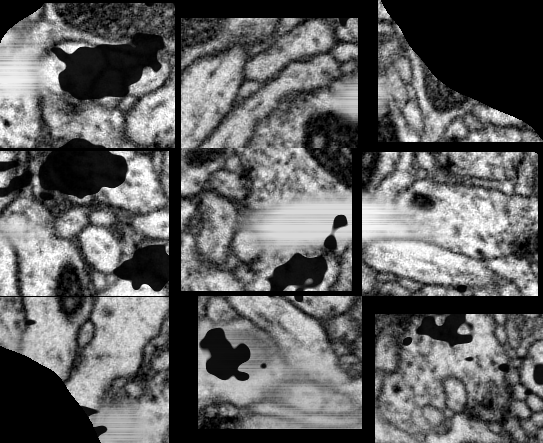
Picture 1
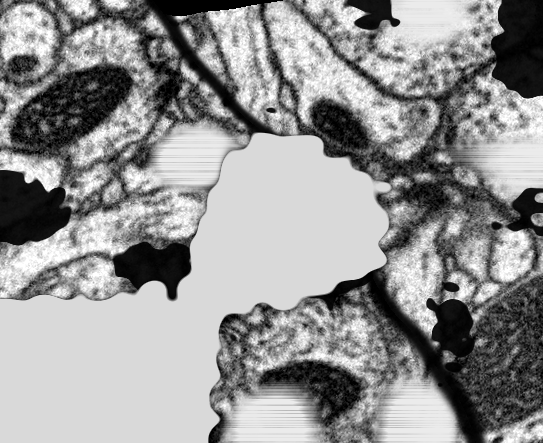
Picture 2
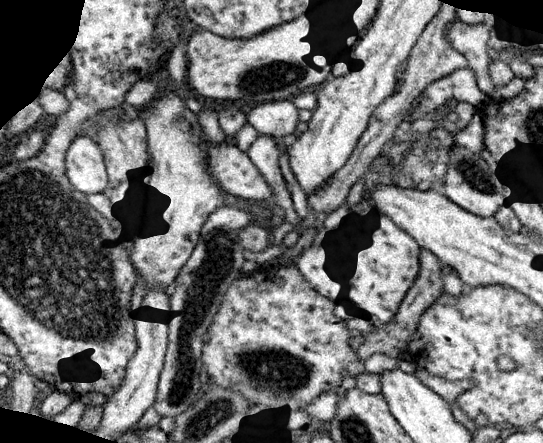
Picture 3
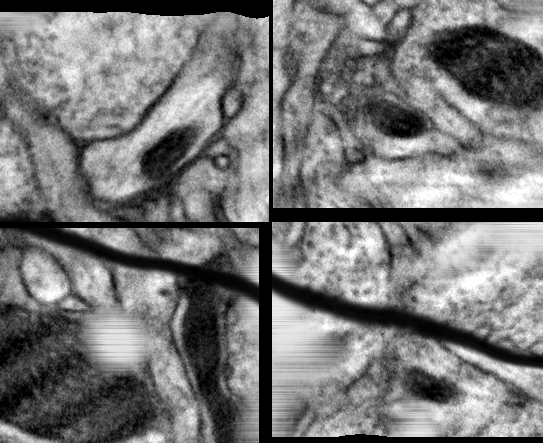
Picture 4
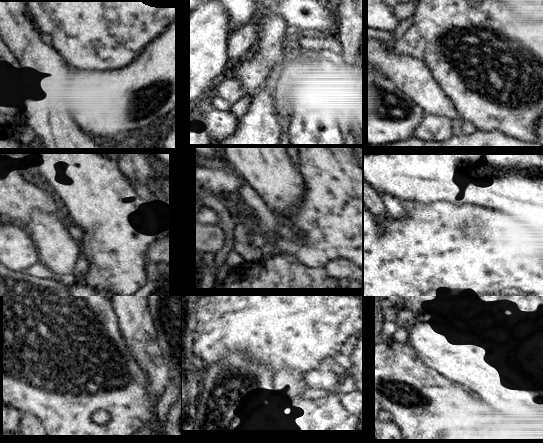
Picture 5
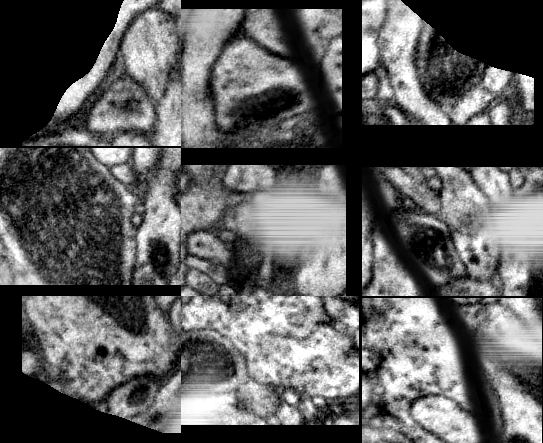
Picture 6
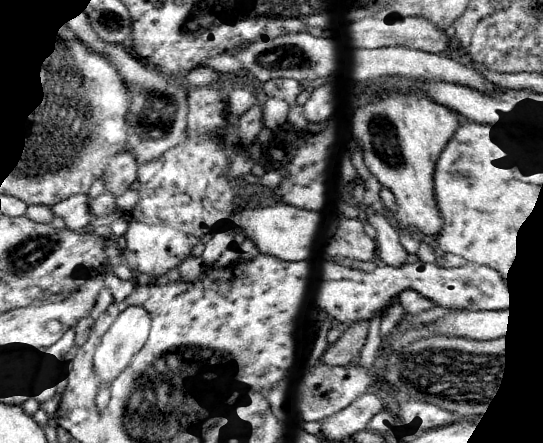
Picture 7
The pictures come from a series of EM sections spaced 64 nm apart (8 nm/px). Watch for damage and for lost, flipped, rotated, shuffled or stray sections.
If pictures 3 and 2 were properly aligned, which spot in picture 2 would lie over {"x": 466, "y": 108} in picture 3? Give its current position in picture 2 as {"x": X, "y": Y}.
{"x": 183, "y": 90}

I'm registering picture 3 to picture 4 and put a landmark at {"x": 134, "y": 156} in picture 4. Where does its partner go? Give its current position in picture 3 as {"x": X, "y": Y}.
{"x": 234, "y": 67}

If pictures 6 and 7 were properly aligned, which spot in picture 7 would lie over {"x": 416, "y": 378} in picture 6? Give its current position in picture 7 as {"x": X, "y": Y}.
{"x": 169, "y": 309}

